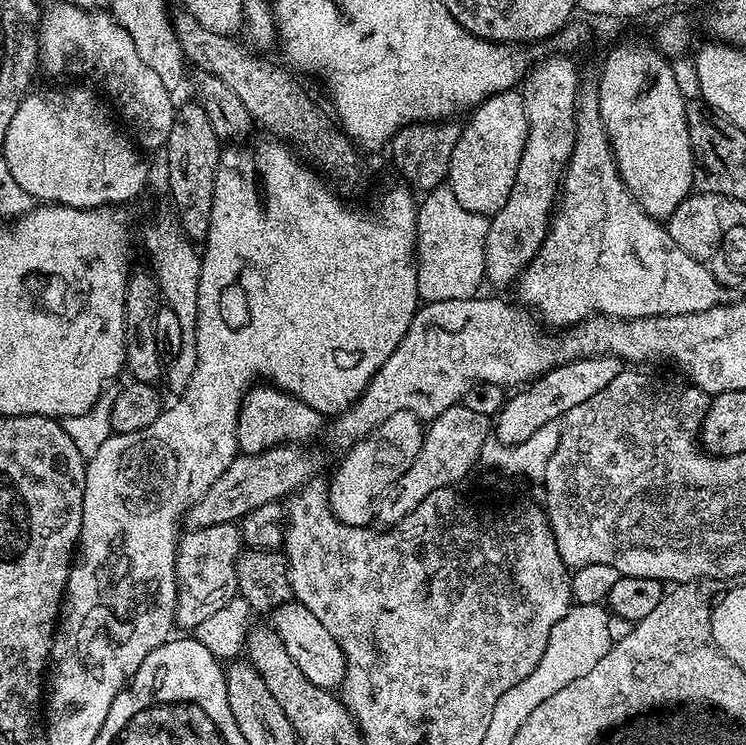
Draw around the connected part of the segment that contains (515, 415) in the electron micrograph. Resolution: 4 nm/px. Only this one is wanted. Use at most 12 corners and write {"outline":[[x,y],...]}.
{"outline":[[581,356],[505,399],[494,435],[519,446],[618,378],[616,356]]}

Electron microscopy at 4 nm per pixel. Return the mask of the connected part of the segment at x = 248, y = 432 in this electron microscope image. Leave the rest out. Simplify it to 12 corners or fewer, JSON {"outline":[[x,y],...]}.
{"outline":[[267,382],[240,402],[245,456],[325,431],[325,417]]}

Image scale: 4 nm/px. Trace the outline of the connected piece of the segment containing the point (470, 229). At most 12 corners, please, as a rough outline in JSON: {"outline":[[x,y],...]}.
{"outline":[[451,188],[416,210],[421,301],[471,300],[485,283],[489,217]]}

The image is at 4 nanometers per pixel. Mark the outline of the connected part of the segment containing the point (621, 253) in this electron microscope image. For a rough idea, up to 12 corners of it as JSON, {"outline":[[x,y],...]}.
{"outline":[[595,79],[514,285],[560,330],[729,303],[622,182]]}

